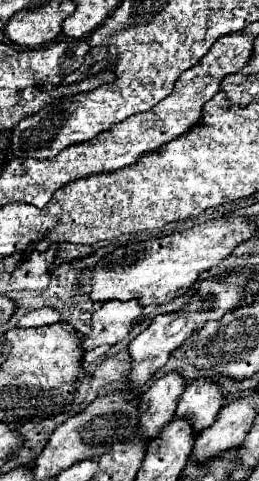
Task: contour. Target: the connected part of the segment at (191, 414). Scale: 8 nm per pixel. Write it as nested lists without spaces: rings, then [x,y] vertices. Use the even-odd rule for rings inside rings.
[[[197,379],[185,387],[183,395],[179,397],[175,415],[179,419],[187,419],[191,423],[191,429],[195,433],[201,433],[205,427],[217,421],[221,405],[223,399],[219,385],[209,379]]]

